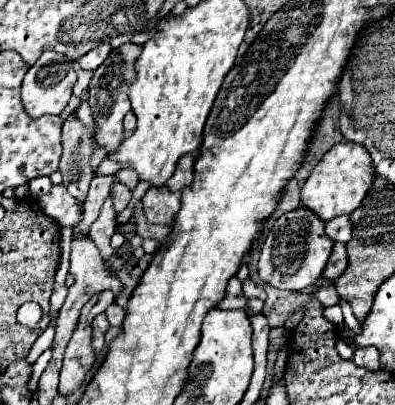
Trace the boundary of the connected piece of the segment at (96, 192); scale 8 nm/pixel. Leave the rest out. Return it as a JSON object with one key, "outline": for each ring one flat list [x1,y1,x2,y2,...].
{"outline":[[95,176,91,180,89,194,87,194,87,198,83,202,83,220,79,222,79,228,75,230,75,234,89,234,89,226,99,216,99,210,101,210,105,198,109,196,113,182,115,182,113,176]]}

